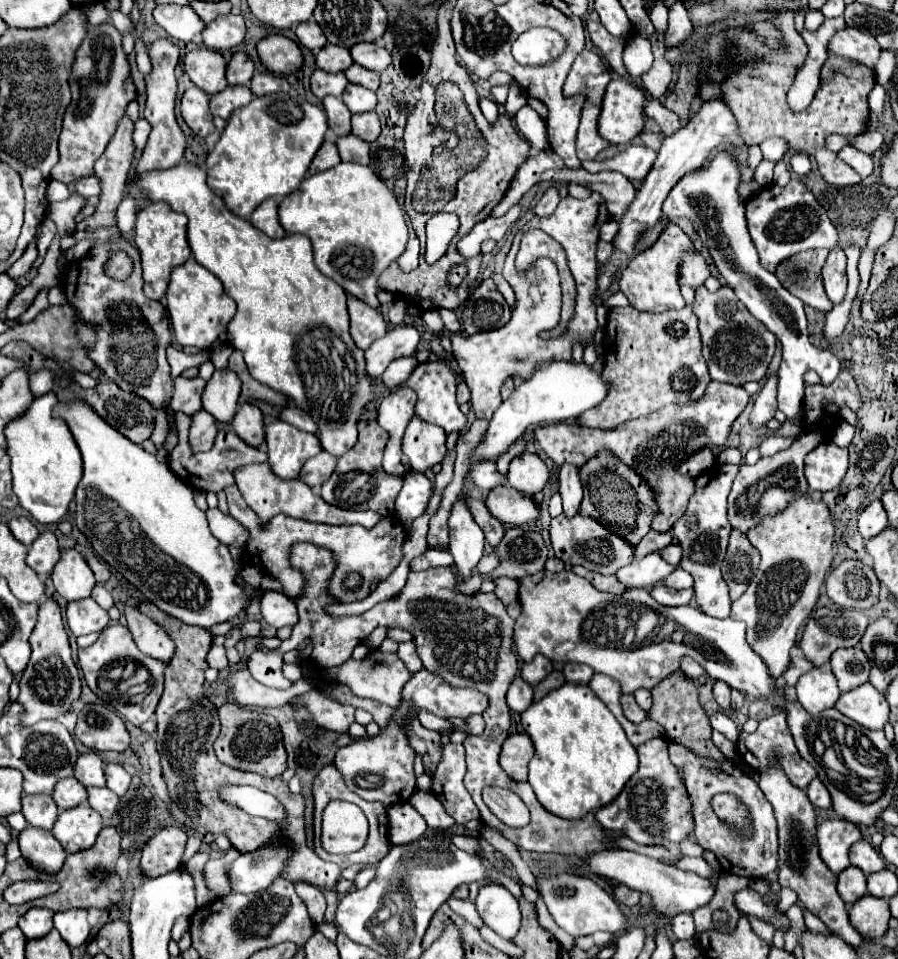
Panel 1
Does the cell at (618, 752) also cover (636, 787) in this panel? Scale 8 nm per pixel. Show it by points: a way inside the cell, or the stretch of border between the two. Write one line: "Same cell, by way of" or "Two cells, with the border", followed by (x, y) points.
Two cells, with the border (594, 811), (599, 811), (599, 808), (611, 804), (621, 794), (631, 776), (637, 772), (639, 759), (636, 747)

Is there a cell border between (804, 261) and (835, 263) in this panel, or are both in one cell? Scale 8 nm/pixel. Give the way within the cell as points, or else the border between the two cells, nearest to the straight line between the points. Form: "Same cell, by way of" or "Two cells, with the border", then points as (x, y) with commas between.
Two cells, with the border (829, 251), (822, 269), (822, 279), (832, 305)

